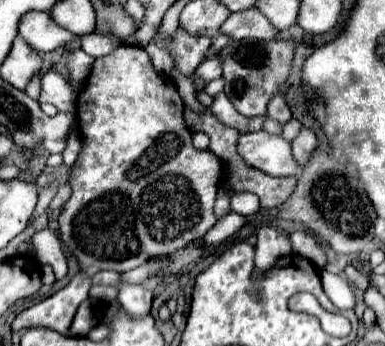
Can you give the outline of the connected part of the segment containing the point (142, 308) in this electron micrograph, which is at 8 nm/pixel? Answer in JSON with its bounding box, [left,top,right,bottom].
[117,285,153,317]

